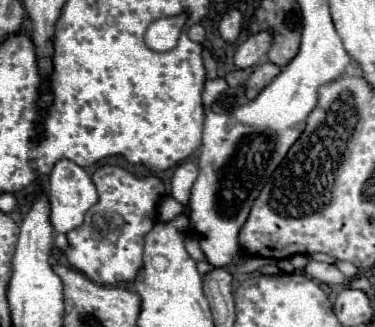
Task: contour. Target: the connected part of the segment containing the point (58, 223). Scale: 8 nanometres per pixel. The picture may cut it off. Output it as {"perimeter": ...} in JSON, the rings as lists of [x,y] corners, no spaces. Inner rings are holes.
{"perimeter":[[[59,160],[51,174],[49,174],[49,190],[47,190],[47,200],[49,200],[49,208],[51,208],[51,224],[55,228],[55,232],[69,232],[77,226],[83,224],[85,212],[97,202],[97,190],[91,182],[91,176],[77,166],[71,160]]]}

